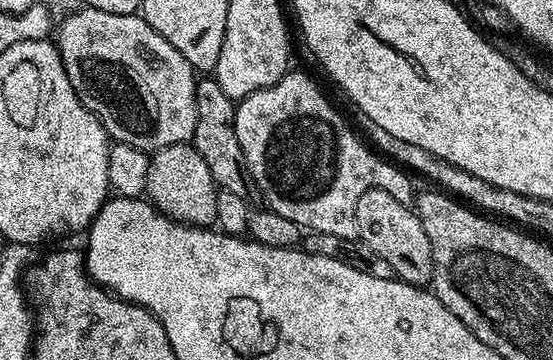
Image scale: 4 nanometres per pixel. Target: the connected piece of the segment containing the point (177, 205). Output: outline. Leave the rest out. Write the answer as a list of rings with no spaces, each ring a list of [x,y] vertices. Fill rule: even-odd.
[[[194,143],[165,146],[151,156],[146,195],[159,211],[178,224],[205,228],[218,221],[217,185],[213,174],[209,174],[209,166],[205,166],[205,158],[197,154]]]

